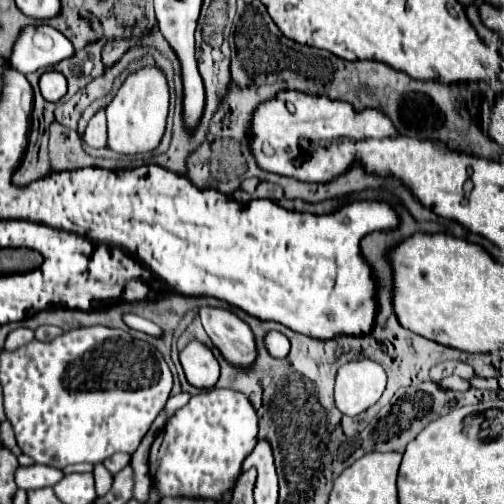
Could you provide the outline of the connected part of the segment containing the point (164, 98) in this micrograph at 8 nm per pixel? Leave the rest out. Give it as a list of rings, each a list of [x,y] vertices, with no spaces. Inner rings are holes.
[[[145,67],[133,73],[131,77],[127,77],[127,81],[121,85],[117,95],[105,109],[107,133],[109,133],[107,147],[121,155],[139,155],[157,149],[165,131],[167,107],[169,107],[169,87],[165,75],[157,67]]]

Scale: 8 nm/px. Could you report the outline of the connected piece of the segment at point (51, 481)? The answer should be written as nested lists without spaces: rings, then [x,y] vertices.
[[[31,465],[31,467],[17,467],[15,483],[19,489],[39,489],[39,487],[53,487],[57,485],[65,473],[57,467],[49,465]]]

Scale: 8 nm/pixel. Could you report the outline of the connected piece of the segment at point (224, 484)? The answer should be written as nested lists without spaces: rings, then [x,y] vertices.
[[[205,389],[191,397],[191,401],[177,409],[167,425],[163,427],[163,435],[159,433],[151,445],[149,453],[149,475],[155,491],[161,499],[165,497],[189,497],[189,499],[211,499],[215,503],[223,503],[225,495],[233,491],[243,473],[241,465],[245,457],[255,449],[259,433],[259,419],[245,395],[233,389]]]

